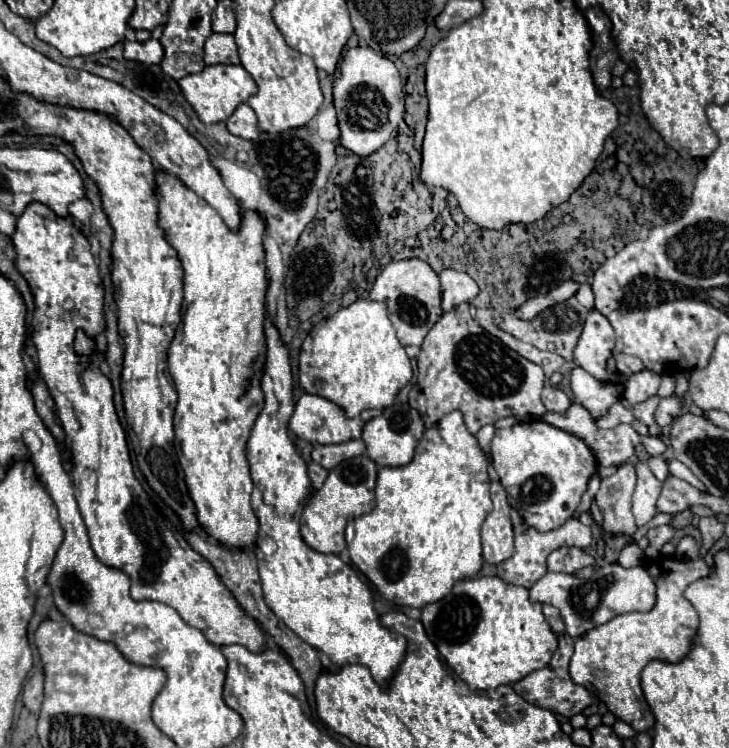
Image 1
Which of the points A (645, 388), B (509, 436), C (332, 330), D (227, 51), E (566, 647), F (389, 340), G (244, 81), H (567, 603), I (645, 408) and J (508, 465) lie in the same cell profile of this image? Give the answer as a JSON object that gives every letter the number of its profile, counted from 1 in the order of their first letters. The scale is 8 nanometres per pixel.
{"A":1,"B":2,"C":3,"D":4,"E":5,"F":3,"G":6,"H":7,"I":8,"J":2}

